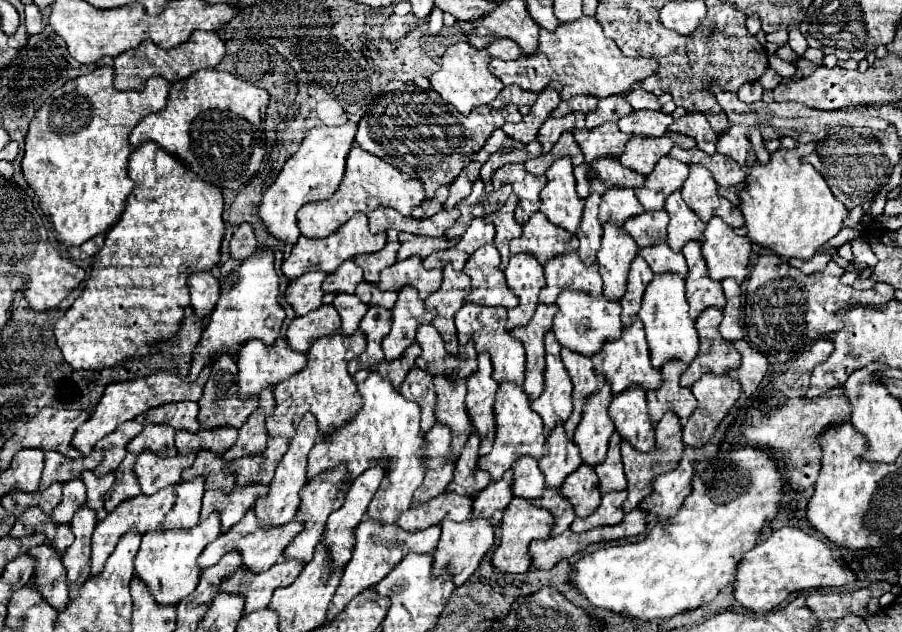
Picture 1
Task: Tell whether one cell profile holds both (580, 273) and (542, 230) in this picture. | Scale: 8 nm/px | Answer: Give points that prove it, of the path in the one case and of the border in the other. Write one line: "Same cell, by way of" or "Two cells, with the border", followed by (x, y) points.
Two cells, with the border (543, 265), (551, 257), (555, 257), (555, 255), (561, 253), (568, 253), (568, 250), (578, 250)

